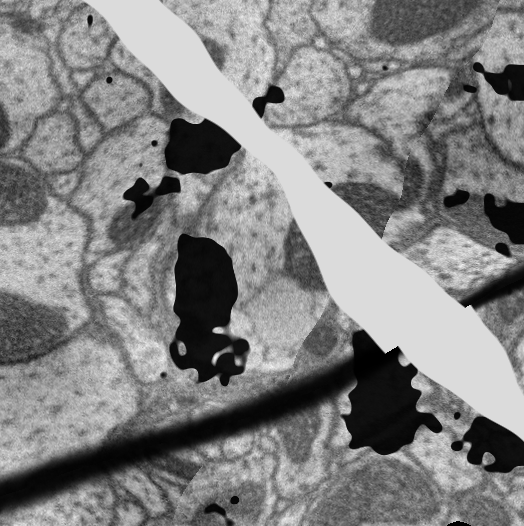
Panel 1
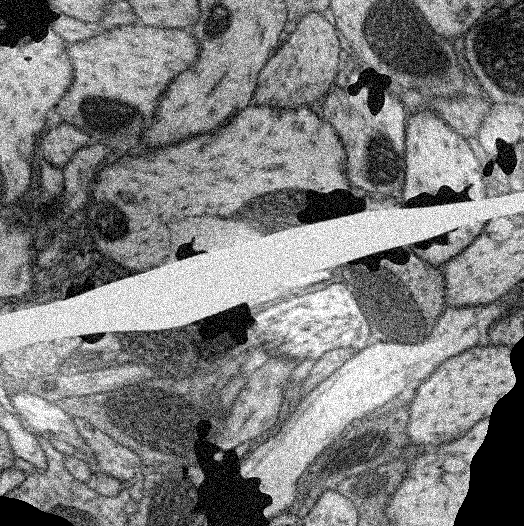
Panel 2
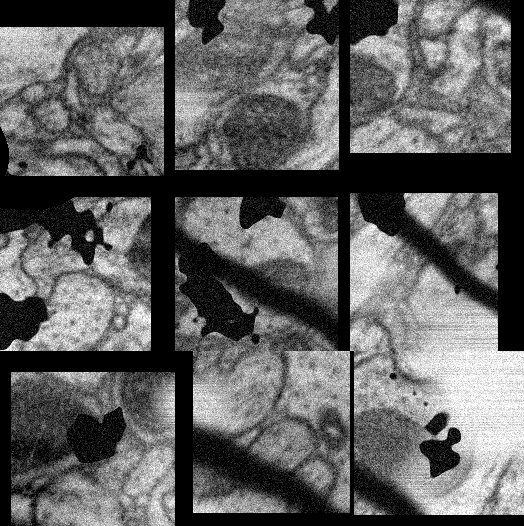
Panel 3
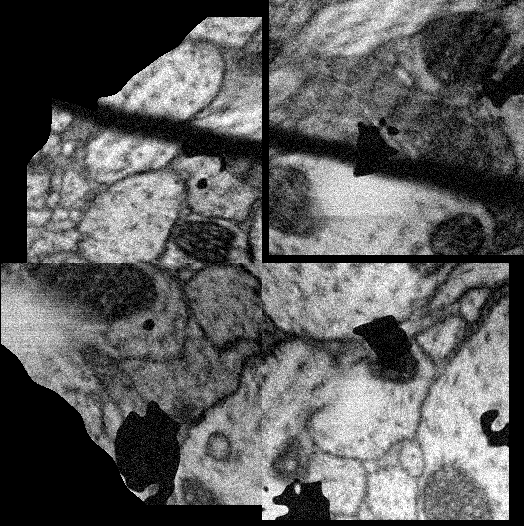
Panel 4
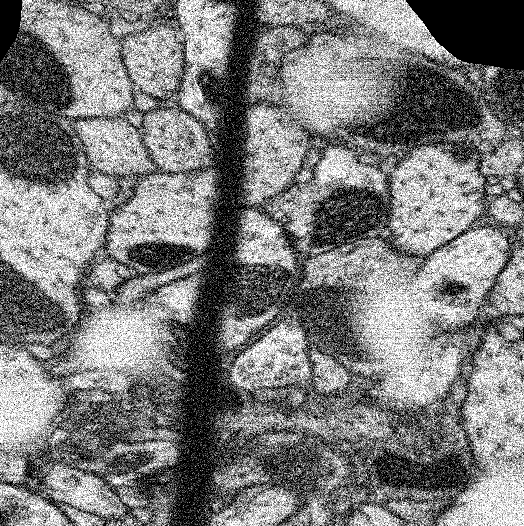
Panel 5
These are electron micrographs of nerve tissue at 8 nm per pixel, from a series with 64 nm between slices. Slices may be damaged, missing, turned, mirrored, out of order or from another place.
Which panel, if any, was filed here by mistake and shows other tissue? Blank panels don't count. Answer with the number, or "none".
none

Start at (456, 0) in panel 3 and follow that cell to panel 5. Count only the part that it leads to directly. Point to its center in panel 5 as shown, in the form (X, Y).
(110, 275)

